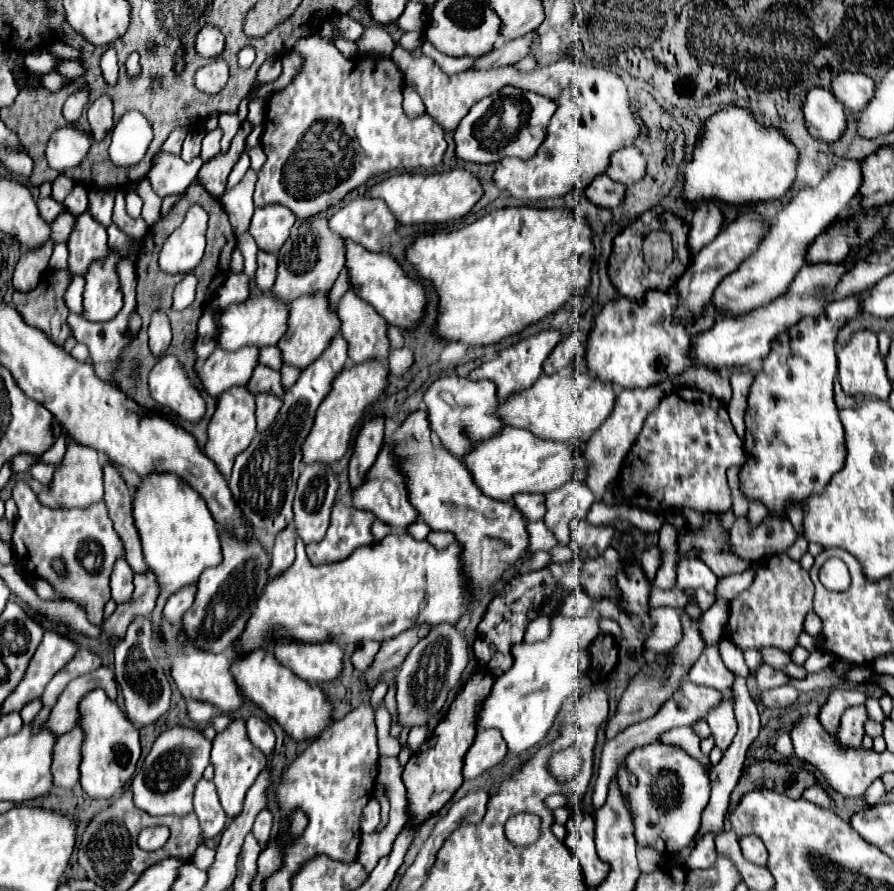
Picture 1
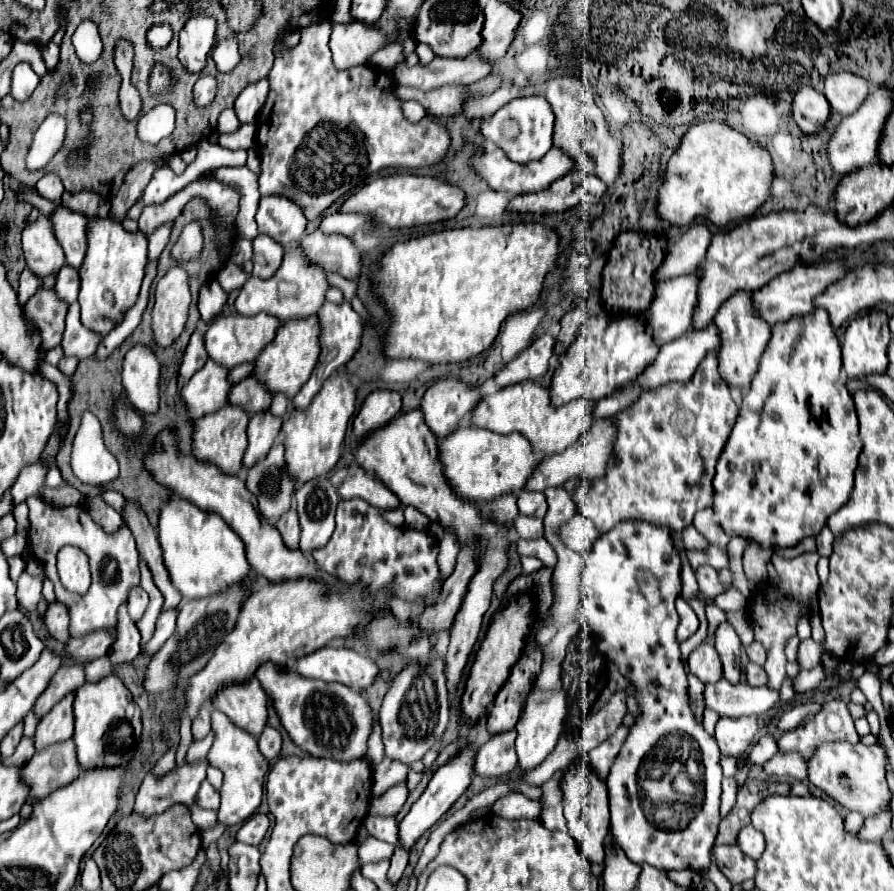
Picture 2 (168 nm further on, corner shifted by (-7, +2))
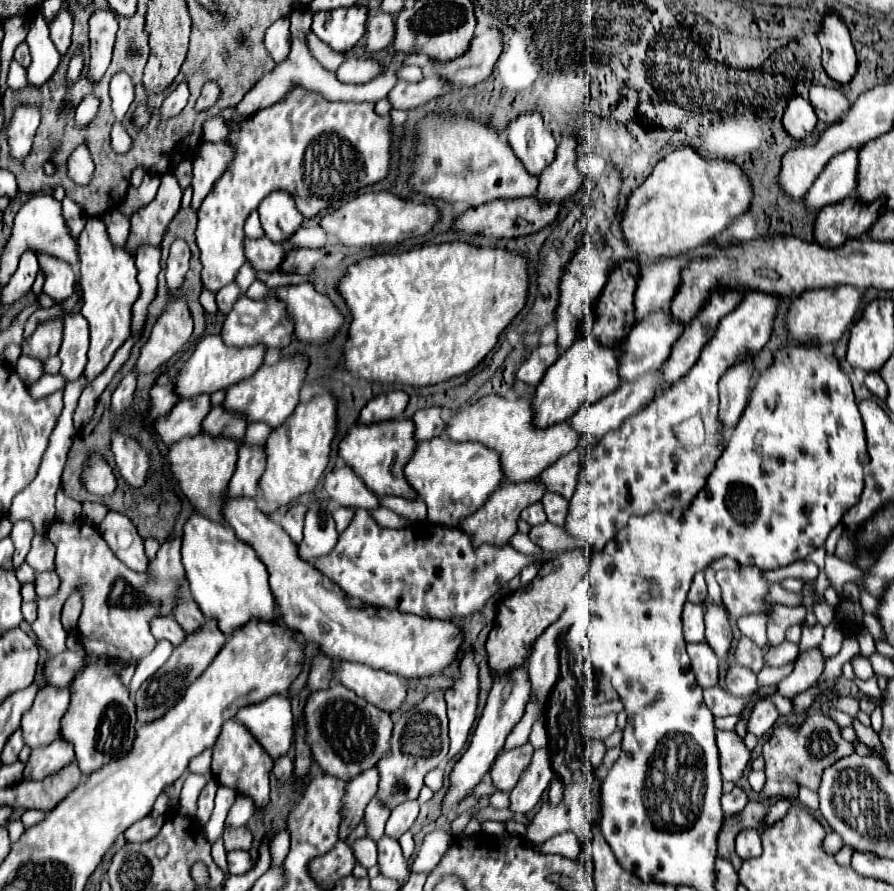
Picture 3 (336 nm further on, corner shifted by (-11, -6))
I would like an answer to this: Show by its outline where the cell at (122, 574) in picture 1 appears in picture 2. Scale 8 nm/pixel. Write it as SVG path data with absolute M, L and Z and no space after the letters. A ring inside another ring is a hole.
M141 588L131 590L127 610L129 610L129 616L133 622L139 622L139 618L143 618L143 610L147 610L147 602L149 602L149 596Z

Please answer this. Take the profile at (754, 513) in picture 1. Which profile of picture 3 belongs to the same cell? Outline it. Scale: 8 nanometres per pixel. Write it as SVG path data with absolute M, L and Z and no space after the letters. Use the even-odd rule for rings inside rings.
M723 556L723 558L719 558L719 560L714 560L711 562L711 569L714 571L718 570L741 570L741 566L739 566L739 562L733 560L733 558L727 558L727 556Z

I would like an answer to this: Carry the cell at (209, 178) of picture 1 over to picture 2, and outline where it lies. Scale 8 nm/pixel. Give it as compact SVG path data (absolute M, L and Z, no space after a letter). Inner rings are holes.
M93 216L87 222L87 254L79 268L81 278L81 322L99 336L107 336L123 314L135 304L147 264L147 236L143 232L127 232L111 218Z

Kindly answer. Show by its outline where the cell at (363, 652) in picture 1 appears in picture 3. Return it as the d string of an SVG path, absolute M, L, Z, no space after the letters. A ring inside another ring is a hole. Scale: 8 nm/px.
M447 434L419 442L405 474L407 482L411 482L425 500L429 522L447 528L459 528L461 520L479 510L505 480L501 458L495 450L479 442L455 442Z

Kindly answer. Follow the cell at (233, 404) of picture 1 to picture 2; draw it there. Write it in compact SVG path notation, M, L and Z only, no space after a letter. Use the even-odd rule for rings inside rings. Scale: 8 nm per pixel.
M223 406L221 410L207 414L199 420L193 422L193 456L199 458L199 462L209 462L215 464L219 470L223 470L223 474L239 474L239 470L243 468L241 460L247 448L247 422L249 416L243 414L243 410L239 410L239 406Z

